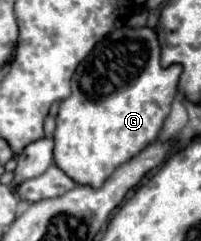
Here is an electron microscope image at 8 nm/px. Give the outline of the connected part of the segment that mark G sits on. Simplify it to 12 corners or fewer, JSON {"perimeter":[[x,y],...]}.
{"perimeter":[[117,27],[61,101],[55,165],[101,185],[155,141],[181,65]]}

